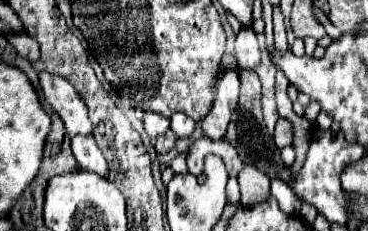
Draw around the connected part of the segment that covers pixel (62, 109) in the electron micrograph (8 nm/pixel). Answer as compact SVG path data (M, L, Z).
M39 73L39 83L45 101L61 117L69 139L73 139L75 135L93 135L93 125L87 117L87 107L79 99L79 93L63 77Z

